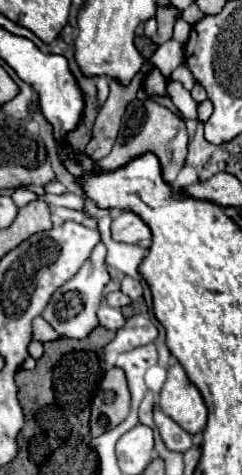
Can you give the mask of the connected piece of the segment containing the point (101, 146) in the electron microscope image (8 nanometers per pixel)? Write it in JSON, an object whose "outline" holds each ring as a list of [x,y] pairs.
{"outline":[[[144,65],[144,69],[130,81],[128,87],[122,87],[122,85],[116,85],[116,81],[110,81],[110,95],[96,117],[92,137],[84,149],[86,157],[90,157],[92,161],[100,161],[112,151],[116,137],[118,137],[122,115],[124,115],[128,103],[136,97],[142,77],[148,69],[150,69],[150,65]]]}

